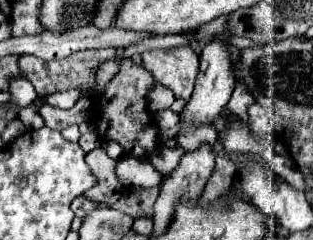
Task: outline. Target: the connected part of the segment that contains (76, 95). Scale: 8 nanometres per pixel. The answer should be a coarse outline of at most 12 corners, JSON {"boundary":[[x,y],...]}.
{"boundary":[[81,89],[51,93],[47,103],[71,109],[81,97]]}

